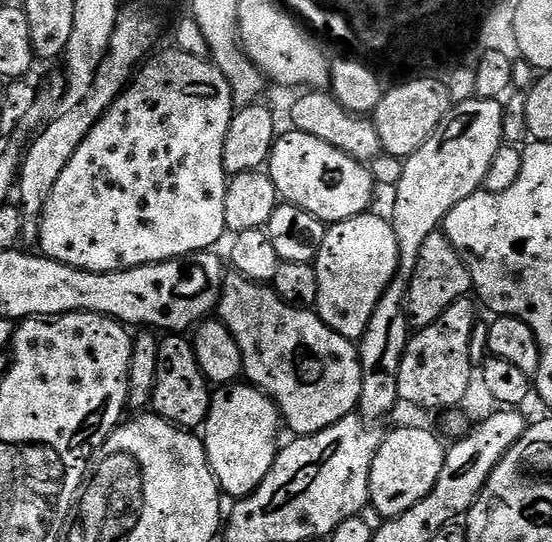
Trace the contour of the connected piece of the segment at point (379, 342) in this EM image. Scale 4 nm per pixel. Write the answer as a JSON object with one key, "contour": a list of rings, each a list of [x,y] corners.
{"contour":[[[495,99],[458,102],[424,145],[403,161],[401,179],[393,188],[395,202],[389,212],[391,226],[397,235],[397,271],[389,287],[385,287],[377,307],[373,307],[369,327],[365,327],[357,342],[361,363],[361,399],[357,413],[368,423],[379,423],[382,417],[390,418],[394,404],[399,400],[397,375],[401,375],[401,359],[413,332],[411,318],[407,315],[407,296],[413,283],[413,271],[417,271],[417,259],[421,259],[421,247],[429,235],[437,232],[445,215],[449,215],[461,199],[469,199],[469,195],[483,189],[493,155],[497,155],[505,143],[502,135],[505,110],[499,104]]]}

